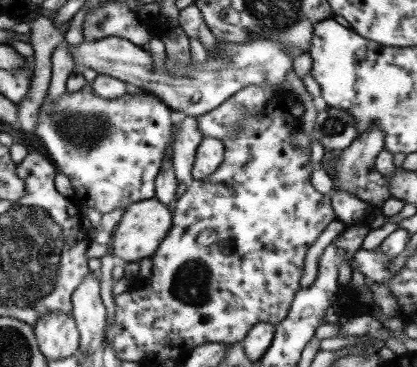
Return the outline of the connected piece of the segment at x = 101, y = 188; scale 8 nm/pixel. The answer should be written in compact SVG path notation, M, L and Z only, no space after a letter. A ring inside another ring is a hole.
M87 84L75 93L68 93L66 91L58 98L57 102L48 101L48 97L46 97L40 105L40 109L38 109L38 122L35 134L42 139L52 157L53 163L55 163L56 167L61 167L62 174L69 179L76 194L83 197L89 208L95 209L101 214L107 214L119 211L119 209L126 210L129 205L133 205L137 201L155 198L155 178L161 173L161 164L164 163L164 159L168 156L168 143L172 134L172 115L173 110L152 92L133 95L127 94L119 99L105 99L104 97L99 97L94 92L92 86Z

